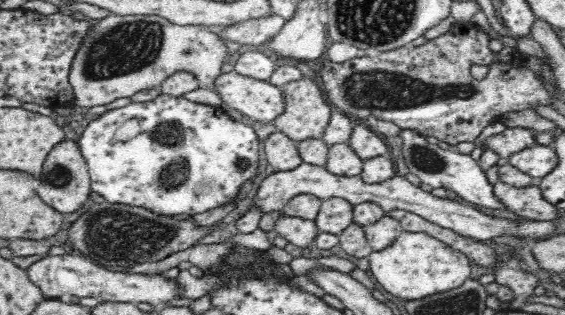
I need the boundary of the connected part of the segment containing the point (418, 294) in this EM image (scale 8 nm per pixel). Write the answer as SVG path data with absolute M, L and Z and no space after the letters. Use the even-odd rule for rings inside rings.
M405 231L381 251L368 255L369 267L379 285L399 299L421 299L465 283L471 275L470 258L423 231Z

